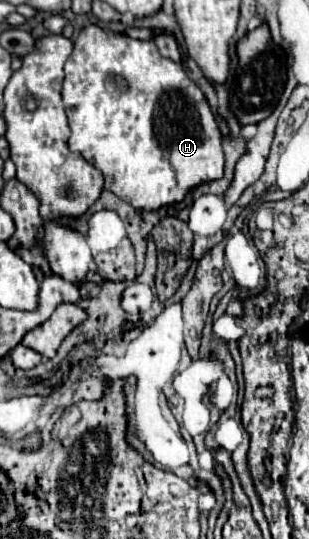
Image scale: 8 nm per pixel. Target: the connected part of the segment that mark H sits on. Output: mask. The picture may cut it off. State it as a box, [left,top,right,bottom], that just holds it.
[61,25,223,211]

